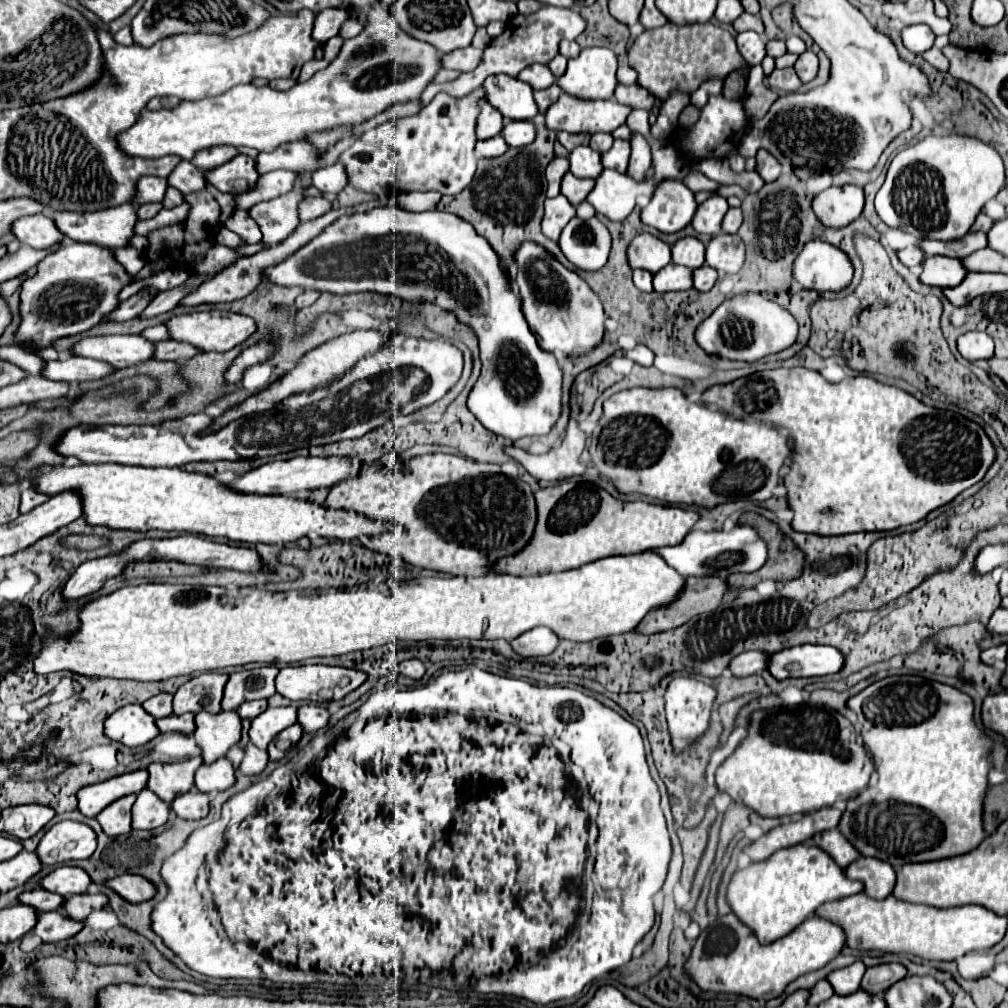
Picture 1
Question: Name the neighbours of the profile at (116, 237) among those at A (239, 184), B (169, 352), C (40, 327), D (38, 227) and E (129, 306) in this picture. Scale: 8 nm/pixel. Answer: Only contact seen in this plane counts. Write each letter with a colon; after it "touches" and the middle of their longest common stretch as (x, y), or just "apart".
A: apart
B: apart
C: touches (88, 243)
D: touches (57, 226)
E: apart

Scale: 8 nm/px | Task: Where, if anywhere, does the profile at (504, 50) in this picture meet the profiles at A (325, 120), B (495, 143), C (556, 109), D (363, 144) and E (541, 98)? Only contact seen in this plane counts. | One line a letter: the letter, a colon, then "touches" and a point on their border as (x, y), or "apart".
A: touches (424, 90)
B: apart
C: apart
D: touches (451, 95)
E: apart

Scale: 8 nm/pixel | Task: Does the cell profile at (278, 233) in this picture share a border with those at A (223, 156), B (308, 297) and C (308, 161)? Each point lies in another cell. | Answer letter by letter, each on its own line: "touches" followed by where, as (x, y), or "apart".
A: apart
B: apart
C: touches (305, 171)

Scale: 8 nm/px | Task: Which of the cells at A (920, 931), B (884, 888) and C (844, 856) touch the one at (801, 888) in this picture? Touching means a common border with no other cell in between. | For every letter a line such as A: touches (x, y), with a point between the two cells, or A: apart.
A: touches (835, 900)
B: touches (853, 879)
C: touches (827, 854)

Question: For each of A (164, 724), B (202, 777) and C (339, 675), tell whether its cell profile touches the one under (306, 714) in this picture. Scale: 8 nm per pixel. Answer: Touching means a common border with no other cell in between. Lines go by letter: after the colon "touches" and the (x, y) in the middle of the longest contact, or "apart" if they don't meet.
A: apart
B: apart
C: touches (314, 702)

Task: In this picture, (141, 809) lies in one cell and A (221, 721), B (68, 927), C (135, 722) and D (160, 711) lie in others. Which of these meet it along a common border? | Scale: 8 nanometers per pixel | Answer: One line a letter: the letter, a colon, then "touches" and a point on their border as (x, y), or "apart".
A: apart
B: apart
C: apart
D: apart

